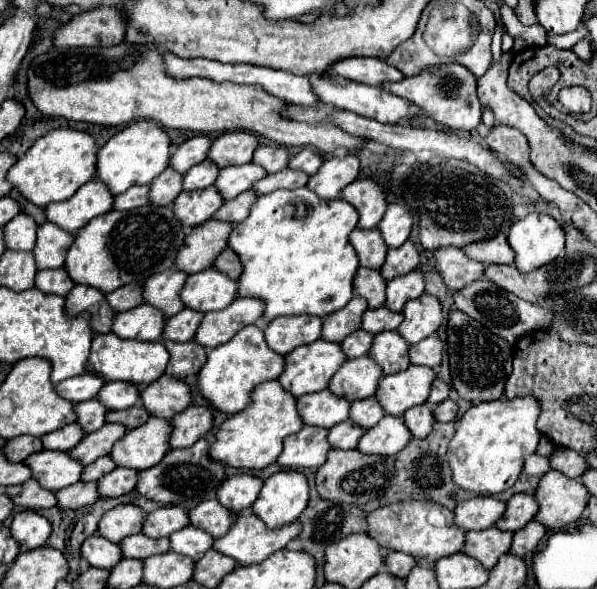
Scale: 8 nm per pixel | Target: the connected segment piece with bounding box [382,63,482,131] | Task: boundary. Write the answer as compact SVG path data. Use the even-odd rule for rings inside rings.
M458 63L430 67L414 77L404 77L394 83L386 81L382 87L398 97L412 101L420 111L424 111L436 123L442 123L454 131L472 131L482 121L482 105L476 95L476 77L472 75L472 71L468 71Z

